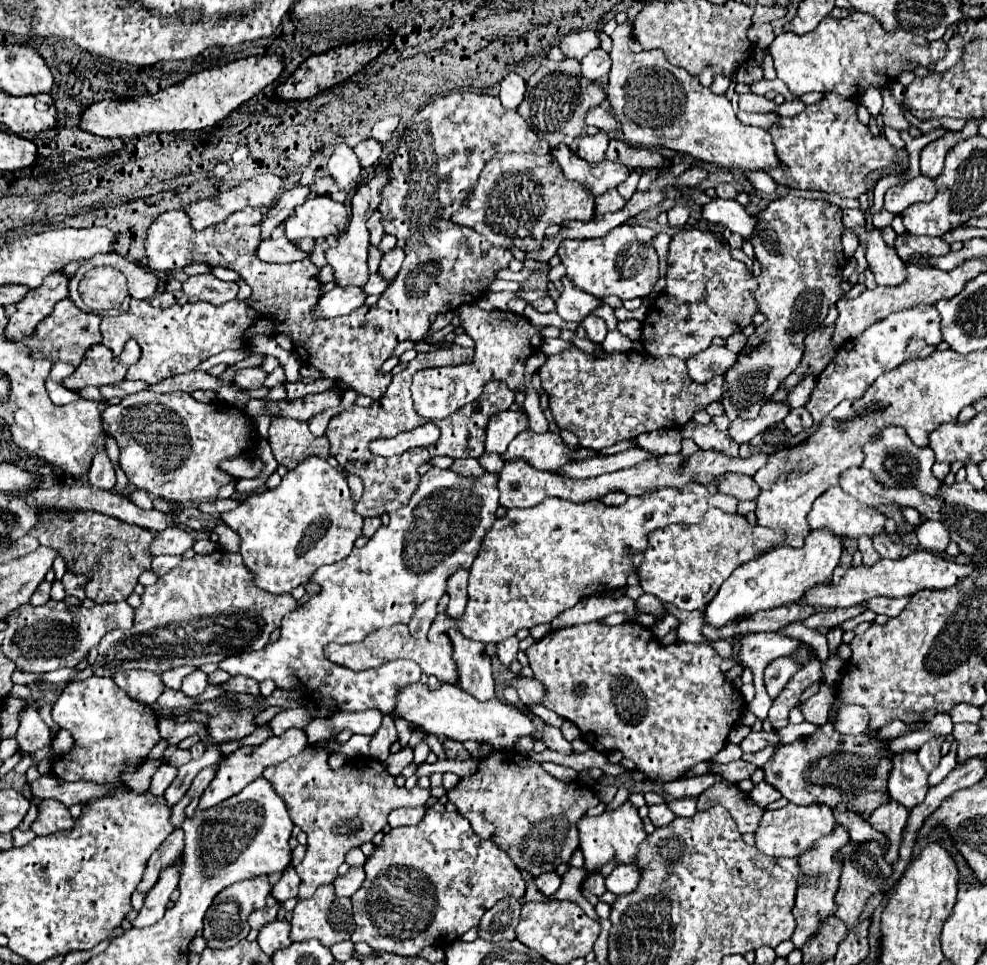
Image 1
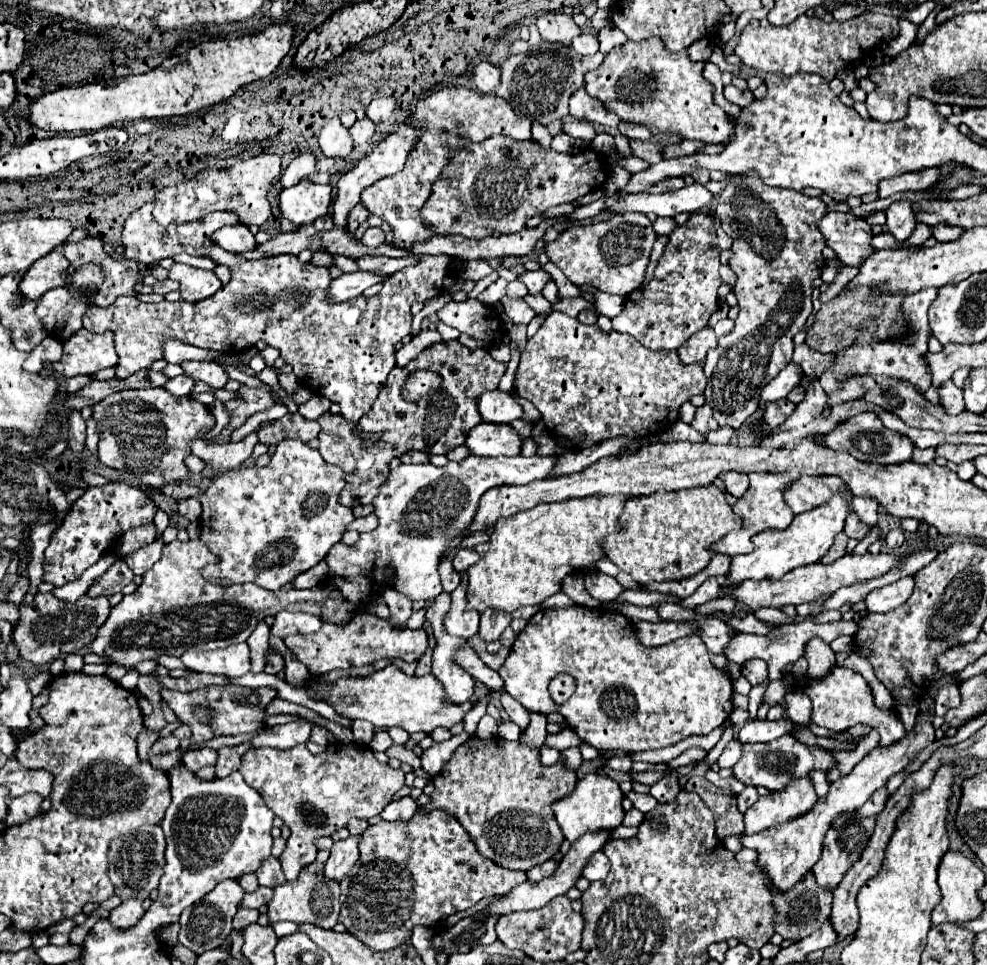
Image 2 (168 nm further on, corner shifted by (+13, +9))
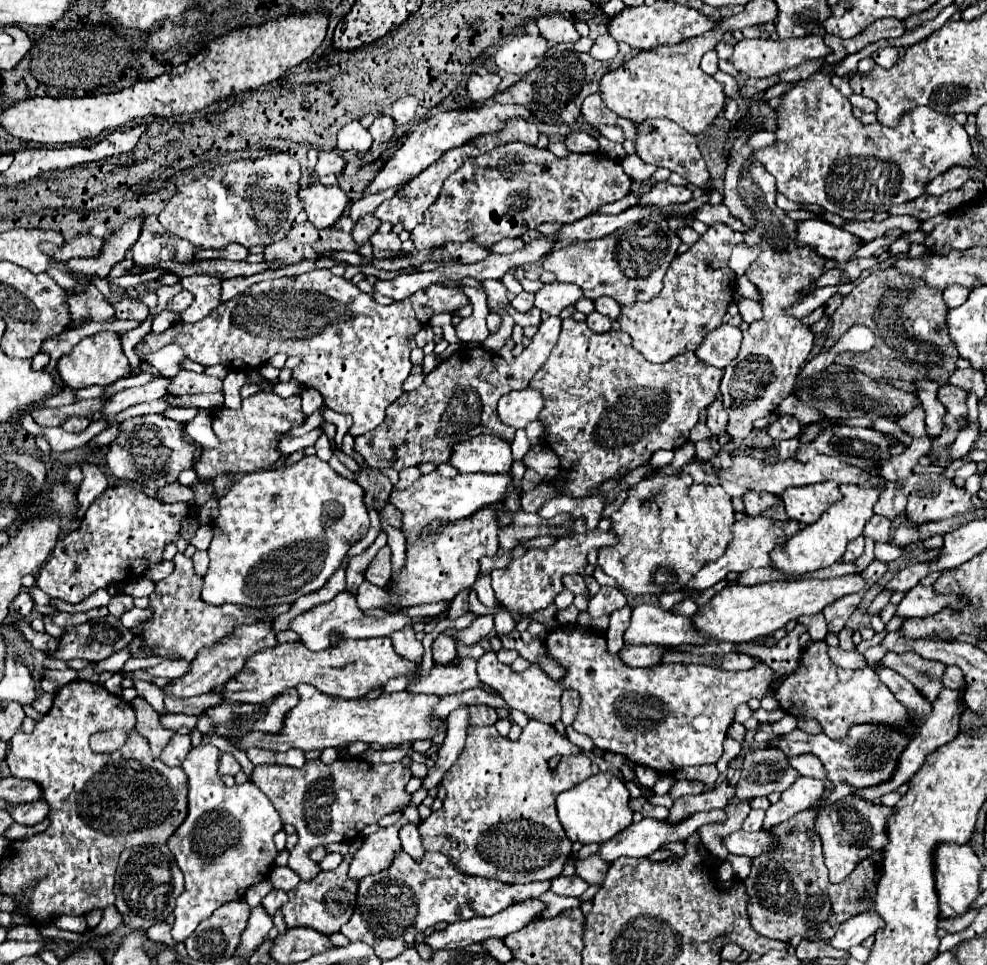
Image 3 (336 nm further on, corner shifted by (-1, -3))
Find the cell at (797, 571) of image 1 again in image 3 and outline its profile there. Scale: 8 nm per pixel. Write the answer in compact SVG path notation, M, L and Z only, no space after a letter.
M851 484L841 486L841 494L843 494L841 502L831 506L831 510L827 510L827 514L823 514L823 518L819 518L815 524L805 526L799 534L789 538L785 542L785 546L777 546L777 548L771 550L771 554L769 554L771 568L781 572L781 574L787 574L791 578L801 578L805 574L827 568L833 562L841 560L841 556L845 552L845 546L851 540L855 540L857 536L863 534L865 522L873 516L873 506L875 506L875 502L879 498L879 492L881 490L863 488L863 486L851 486Z

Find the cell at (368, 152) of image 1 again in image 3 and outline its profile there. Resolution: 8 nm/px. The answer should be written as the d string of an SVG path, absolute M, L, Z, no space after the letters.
M377 116L375 122L369 126L369 132L373 136L373 144L375 146L381 146L385 142L389 142L393 138L393 130L395 130L395 124L393 124L393 118L391 116Z

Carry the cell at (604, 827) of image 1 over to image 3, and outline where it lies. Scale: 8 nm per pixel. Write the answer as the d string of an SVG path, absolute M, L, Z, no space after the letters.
M599 772L573 790L561 792L557 796L559 820L571 842L581 844L601 844L631 826L633 810L629 806L629 792L625 784L611 772Z

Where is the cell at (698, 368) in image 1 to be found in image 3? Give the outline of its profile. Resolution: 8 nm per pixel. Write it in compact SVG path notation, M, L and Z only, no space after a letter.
M729 324L719 326L719 330L713 330L703 340L703 346L695 350L695 356L699 356L701 362L711 364L715 368L727 368L731 360L735 358L741 344L741 330L733 328Z

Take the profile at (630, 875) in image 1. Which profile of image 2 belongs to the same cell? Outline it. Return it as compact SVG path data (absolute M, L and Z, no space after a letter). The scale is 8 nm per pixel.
M595 852L595 854L587 860L587 864L583 866L583 872L581 872L581 876L587 878L589 882L601 880L601 878L605 878L607 874L609 874L609 860L605 858L603 852Z

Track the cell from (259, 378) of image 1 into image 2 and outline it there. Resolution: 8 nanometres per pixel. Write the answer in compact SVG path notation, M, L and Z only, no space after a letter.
M181 362L181 368L185 372L185 376L193 378L193 380L201 380L205 384L209 384L211 388L223 388L225 382L229 380L227 374L223 372L223 368L217 362Z

